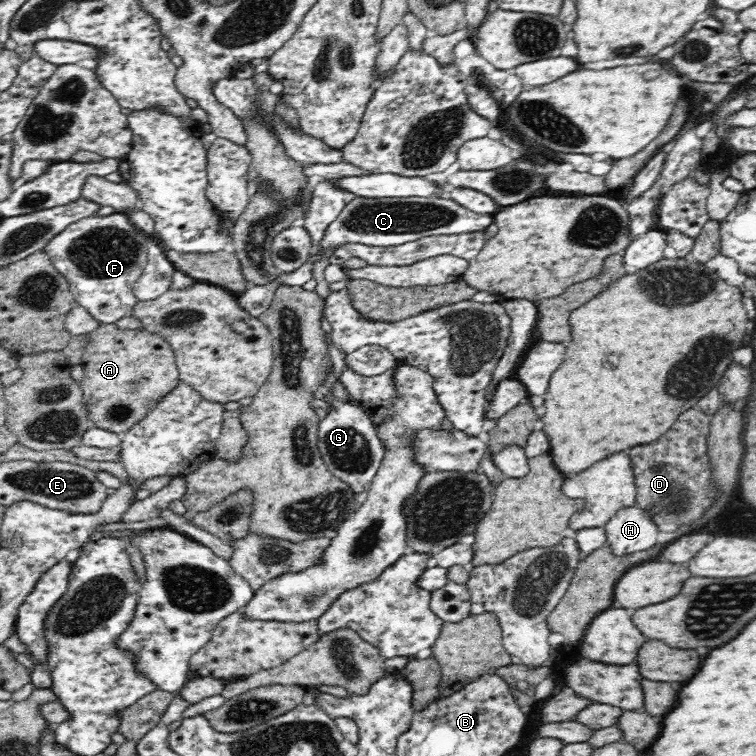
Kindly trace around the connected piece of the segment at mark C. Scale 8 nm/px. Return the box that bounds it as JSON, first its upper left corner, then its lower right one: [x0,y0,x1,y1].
[279,196,494,286]

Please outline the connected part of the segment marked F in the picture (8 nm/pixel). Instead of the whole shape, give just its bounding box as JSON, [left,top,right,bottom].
[43,212,148,324]

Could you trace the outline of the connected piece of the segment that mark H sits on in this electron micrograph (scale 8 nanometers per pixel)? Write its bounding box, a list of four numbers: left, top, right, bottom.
[603,504,658,556]

